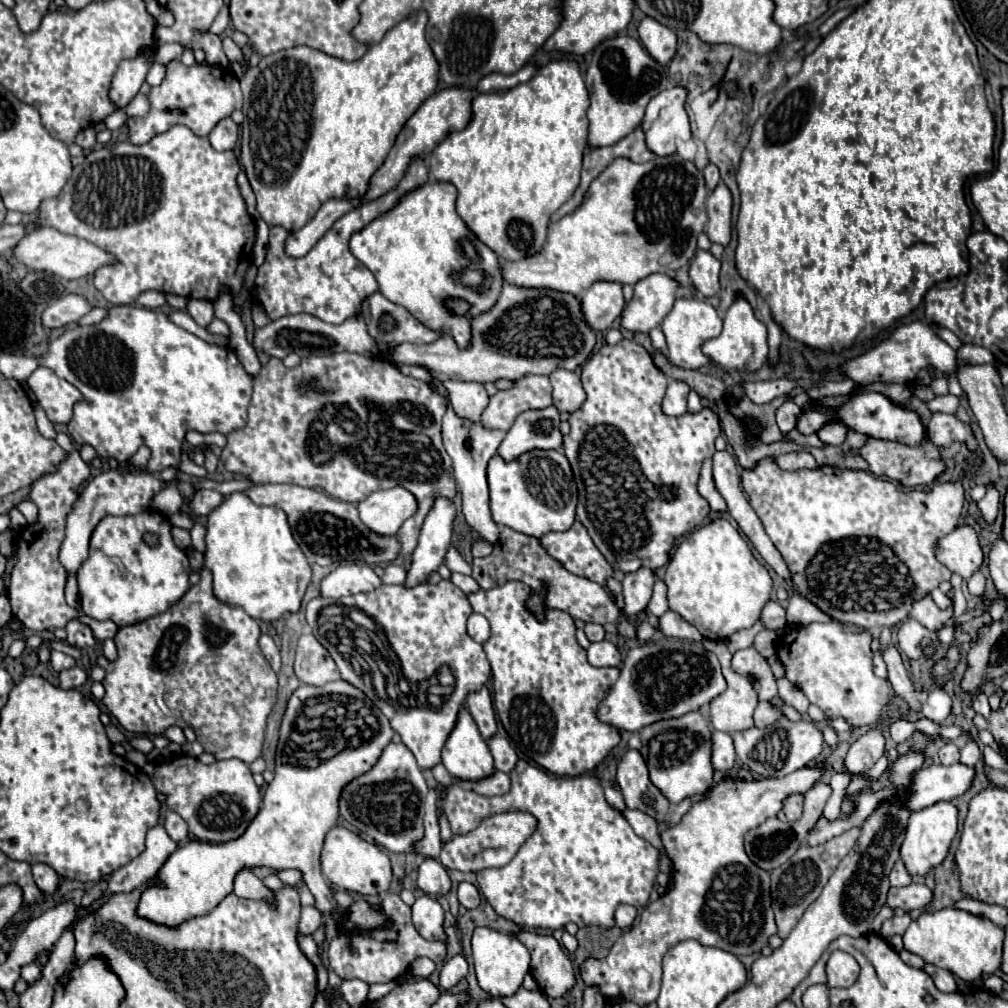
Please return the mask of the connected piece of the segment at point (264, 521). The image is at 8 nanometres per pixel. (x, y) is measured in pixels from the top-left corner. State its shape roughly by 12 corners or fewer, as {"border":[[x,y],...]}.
{"border":[[232,493],[206,519],[214,595],[256,621],[300,609],[286,513]]}

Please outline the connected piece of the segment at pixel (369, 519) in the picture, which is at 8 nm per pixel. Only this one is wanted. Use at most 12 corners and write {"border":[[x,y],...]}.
{"border":[[376,491],[358,503],[360,521],[392,537],[416,513],[410,491]]}

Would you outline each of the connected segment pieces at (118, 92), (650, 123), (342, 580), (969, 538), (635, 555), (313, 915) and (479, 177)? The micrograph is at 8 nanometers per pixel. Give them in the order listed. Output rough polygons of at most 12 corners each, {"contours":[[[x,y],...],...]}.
{"contours":[[[152,53],[122,61],[110,85],[110,101],[124,109],[140,91]],[[688,89],[652,97],[642,121],[646,145],[672,155],[692,139]],[[346,563],[322,579],[322,597],[374,591],[382,581],[366,563]],[[956,527],[936,557],[968,581],[984,563],[978,533]],[[630,339],[584,363],[564,455],[616,573],[710,511],[718,411],[664,415]],[[302,907],[300,933],[314,933],[322,923],[316,907]],[[570,61],[474,97],[430,155],[500,261],[542,251],[580,183]]]}

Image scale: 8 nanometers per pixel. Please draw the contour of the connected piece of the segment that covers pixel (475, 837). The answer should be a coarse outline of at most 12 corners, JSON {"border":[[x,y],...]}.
{"border":[[526,811],[486,817],[442,843],[462,873],[504,867],[536,831]]}

